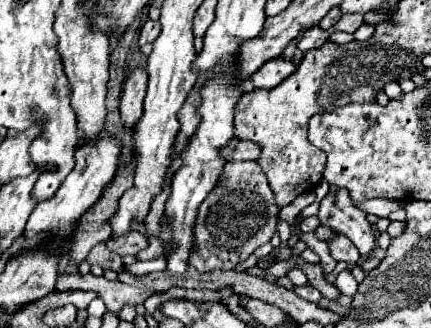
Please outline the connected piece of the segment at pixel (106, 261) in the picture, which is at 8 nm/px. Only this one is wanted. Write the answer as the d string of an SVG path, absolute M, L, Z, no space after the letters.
M98 243L98 245L88 253L86 261L88 261L90 265L100 265L104 270L111 269L118 271L121 267L123 268L124 265L124 263L122 263L122 257L120 257L118 253L114 253L114 251L110 251L110 249L106 247L106 243Z

